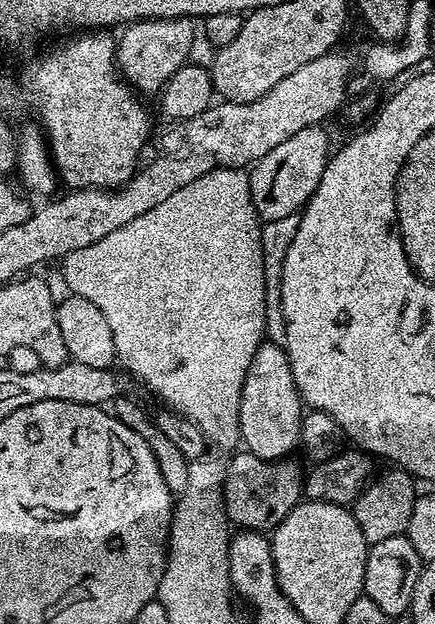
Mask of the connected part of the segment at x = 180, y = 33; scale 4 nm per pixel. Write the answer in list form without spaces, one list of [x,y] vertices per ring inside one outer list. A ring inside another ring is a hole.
[[[186,17],[134,21],[121,30],[115,44],[115,61],[118,72],[127,84],[142,95],[159,94],[176,71],[187,62],[194,34],[193,20]]]

